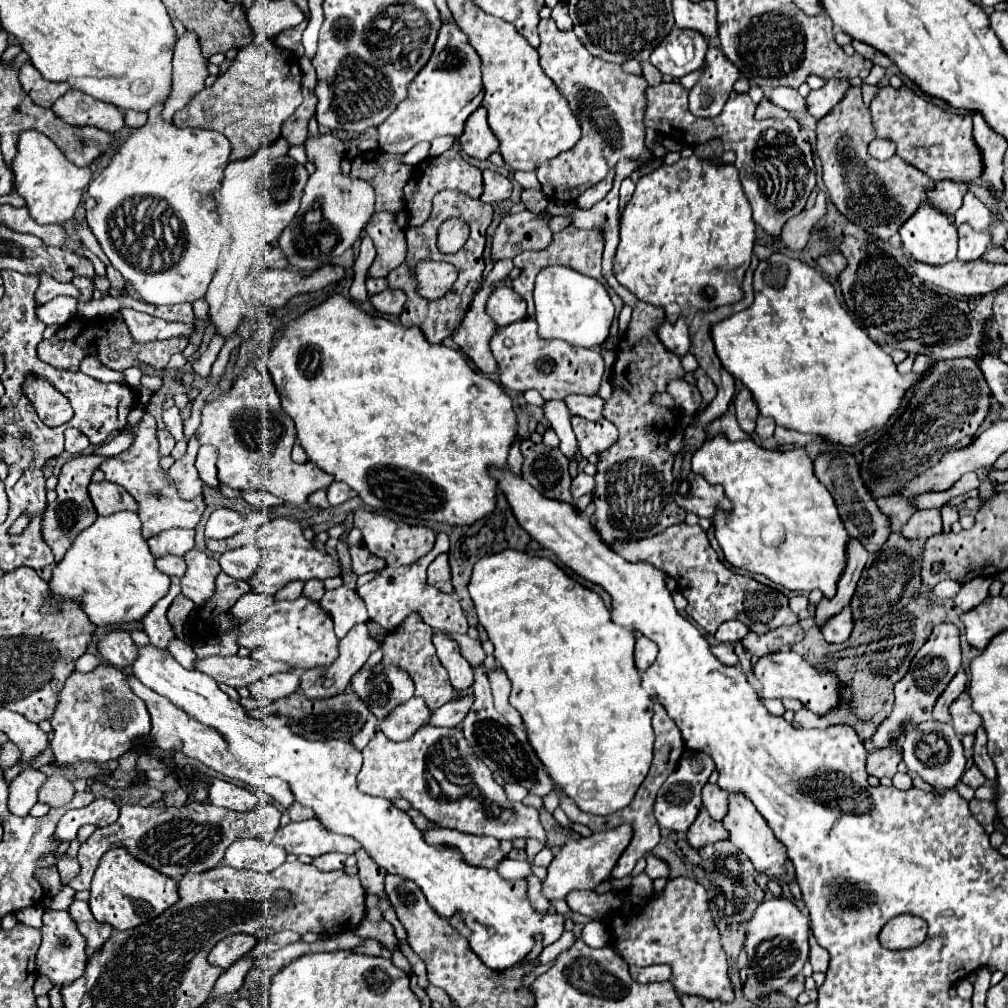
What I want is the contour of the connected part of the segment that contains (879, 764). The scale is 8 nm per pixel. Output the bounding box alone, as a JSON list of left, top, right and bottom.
[868,735,904,779]

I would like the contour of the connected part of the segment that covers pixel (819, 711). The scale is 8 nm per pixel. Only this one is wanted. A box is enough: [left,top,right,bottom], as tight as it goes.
[752,649,840,715]

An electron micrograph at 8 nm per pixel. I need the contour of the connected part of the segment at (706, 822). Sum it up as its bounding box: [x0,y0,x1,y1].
[688,807,728,849]

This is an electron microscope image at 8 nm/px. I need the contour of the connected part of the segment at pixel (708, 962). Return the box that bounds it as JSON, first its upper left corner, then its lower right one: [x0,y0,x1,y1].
[612,877,736,1003]

